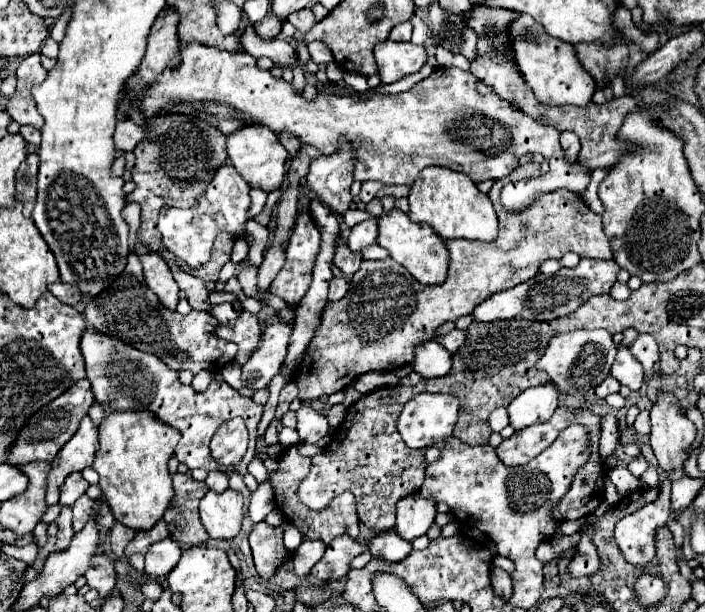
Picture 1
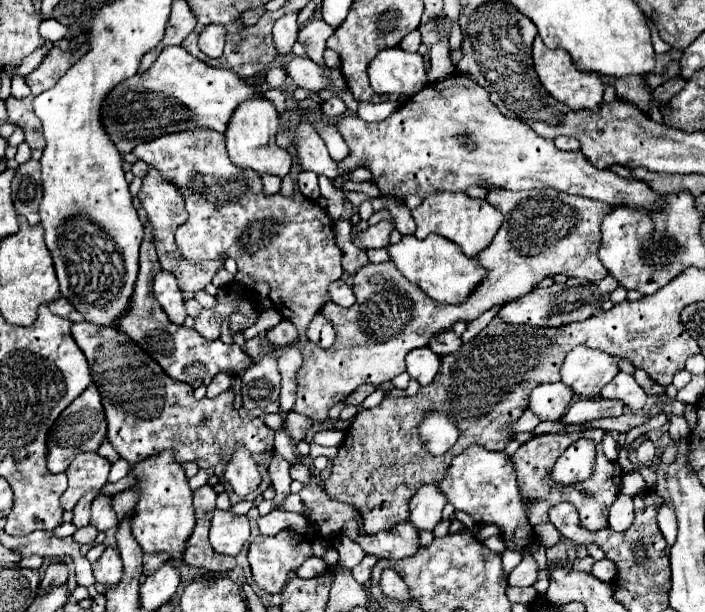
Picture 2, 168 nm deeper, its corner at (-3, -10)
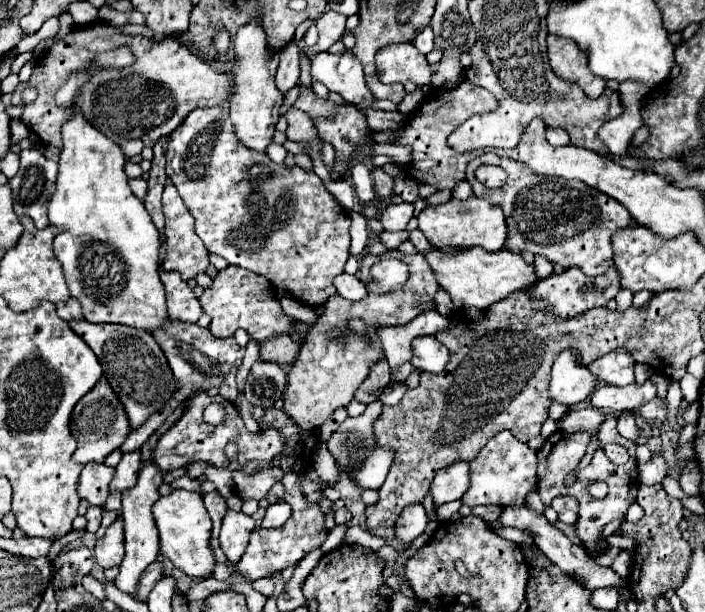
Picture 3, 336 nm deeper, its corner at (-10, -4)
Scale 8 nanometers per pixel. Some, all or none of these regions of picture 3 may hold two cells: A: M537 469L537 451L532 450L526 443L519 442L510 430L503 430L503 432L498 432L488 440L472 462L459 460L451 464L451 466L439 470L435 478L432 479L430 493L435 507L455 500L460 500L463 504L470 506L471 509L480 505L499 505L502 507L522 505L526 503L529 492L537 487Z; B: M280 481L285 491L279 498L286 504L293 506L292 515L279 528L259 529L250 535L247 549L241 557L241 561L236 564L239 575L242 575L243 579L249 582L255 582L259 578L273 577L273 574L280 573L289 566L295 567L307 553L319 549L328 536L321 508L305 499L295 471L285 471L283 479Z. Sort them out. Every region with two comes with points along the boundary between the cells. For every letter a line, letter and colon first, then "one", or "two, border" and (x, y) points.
A: two, border (470, 463), (469, 484), (460, 500)
B: one

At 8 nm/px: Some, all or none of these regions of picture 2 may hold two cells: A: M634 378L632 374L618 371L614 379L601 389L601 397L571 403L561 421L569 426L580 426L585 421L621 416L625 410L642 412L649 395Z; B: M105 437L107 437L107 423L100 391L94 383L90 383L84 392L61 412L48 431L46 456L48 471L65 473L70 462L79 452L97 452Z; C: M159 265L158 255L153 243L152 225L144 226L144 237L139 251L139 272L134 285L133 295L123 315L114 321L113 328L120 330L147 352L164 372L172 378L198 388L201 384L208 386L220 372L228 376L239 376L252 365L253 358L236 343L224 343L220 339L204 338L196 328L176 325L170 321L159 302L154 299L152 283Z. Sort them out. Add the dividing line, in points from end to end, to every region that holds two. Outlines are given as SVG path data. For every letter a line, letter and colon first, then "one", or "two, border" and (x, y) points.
A: two, border (601, 397), (617, 398), (626, 409)
B: one
C: one

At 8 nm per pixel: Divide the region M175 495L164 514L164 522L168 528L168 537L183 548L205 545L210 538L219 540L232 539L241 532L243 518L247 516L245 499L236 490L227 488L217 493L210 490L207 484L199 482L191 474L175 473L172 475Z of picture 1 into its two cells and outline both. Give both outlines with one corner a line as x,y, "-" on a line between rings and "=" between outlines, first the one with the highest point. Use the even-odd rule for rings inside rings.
175,473
172,475
175,495
164,514
168,528
168,537
183,548
205,545
210,539
201,523
199,506
209,487
199,482
191,474
=
227,488
217,493
210,490
205,493
199,506
201,523
210,538
232,539
241,532
243,518
247,516
245,499
236,490

